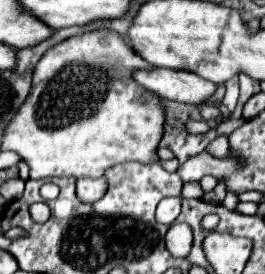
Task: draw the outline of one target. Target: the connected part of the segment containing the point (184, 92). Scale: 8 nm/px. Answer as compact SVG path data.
M154 68L152 72L136 72L138 84L150 88L164 100L176 100L184 104L204 104L214 96L216 84L200 78L192 72L178 72L168 68Z

